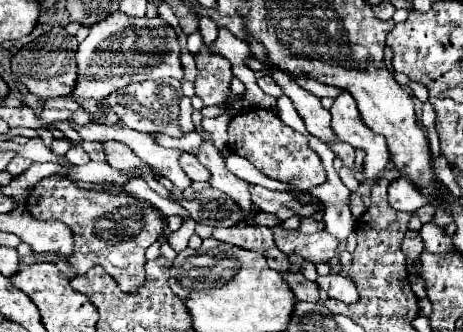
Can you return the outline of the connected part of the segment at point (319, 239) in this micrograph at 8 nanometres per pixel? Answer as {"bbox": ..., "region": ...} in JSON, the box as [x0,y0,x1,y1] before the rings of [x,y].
{"bbox":[272,226,338,264],"region":[[[274,226],[272,230],[274,230],[276,246],[284,254],[296,254],[302,260],[308,260],[312,264],[318,264],[324,260],[328,262],[336,256],[338,240],[324,230],[316,232],[316,234],[296,234],[296,232],[282,230],[278,226]]]}

